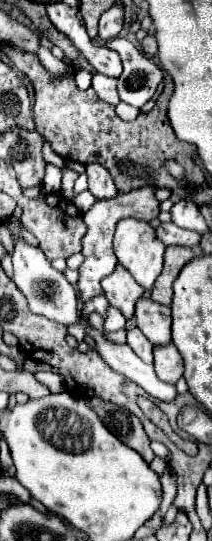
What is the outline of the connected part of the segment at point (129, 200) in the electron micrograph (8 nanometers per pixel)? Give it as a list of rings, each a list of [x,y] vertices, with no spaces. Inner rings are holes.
[[[147,185],[143,189],[135,189],[135,191],[129,191],[129,193],[117,193],[117,197],[113,197],[113,199],[103,199],[103,201],[93,203],[93,207],[83,215],[83,221],[87,225],[87,233],[81,241],[81,245],[83,245],[81,253],[83,253],[85,261],[79,267],[79,279],[77,279],[77,289],[79,289],[79,297],[81,297],[83,303],[97,297],[101,293],[99,281],[115,271],[117,257],[115,257],[113,245],[111,245],[115,225],[125,217],[151,221],[157,215],[159,215],[159,201],[155,199],[155,187],[153,185]]]

